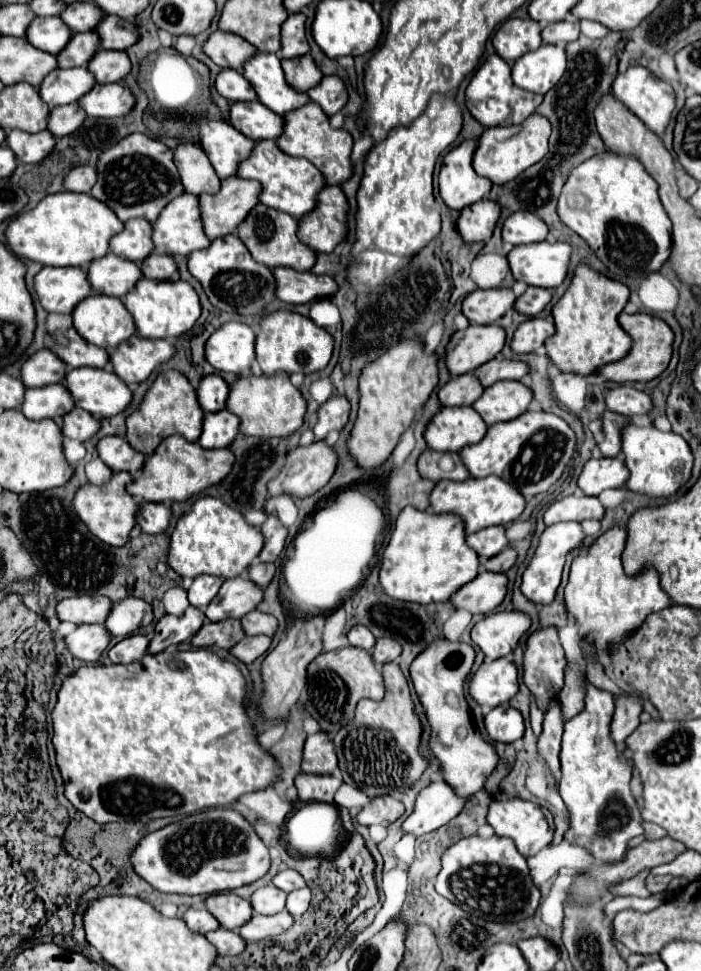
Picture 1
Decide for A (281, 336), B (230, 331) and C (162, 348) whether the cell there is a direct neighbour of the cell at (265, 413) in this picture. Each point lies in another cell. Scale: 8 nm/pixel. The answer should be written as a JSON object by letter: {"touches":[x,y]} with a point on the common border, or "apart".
{"A":{"touches":[276,372]},"B":{"touches":[242,374]},"C":"apart"}

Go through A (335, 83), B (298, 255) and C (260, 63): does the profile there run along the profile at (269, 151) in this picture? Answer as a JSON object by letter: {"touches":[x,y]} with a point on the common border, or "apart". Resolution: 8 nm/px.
{"A":"apart","B":{"touches":[278,210]},"C":"apart"}

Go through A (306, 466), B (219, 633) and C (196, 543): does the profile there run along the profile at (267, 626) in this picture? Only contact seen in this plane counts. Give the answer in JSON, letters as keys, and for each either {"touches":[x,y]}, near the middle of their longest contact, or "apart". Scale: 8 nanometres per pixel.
{"A":"apart","B":{"touches":[242,628]},"C":"apart"}

